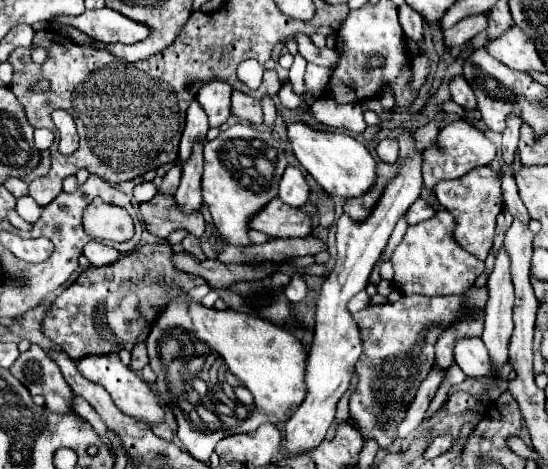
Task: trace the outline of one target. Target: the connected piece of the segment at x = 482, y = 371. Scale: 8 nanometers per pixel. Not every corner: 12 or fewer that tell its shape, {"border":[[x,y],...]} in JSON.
{"border":[[481,339],[455,343],[455,363],[469,377],[489,377],[491,361]]}

